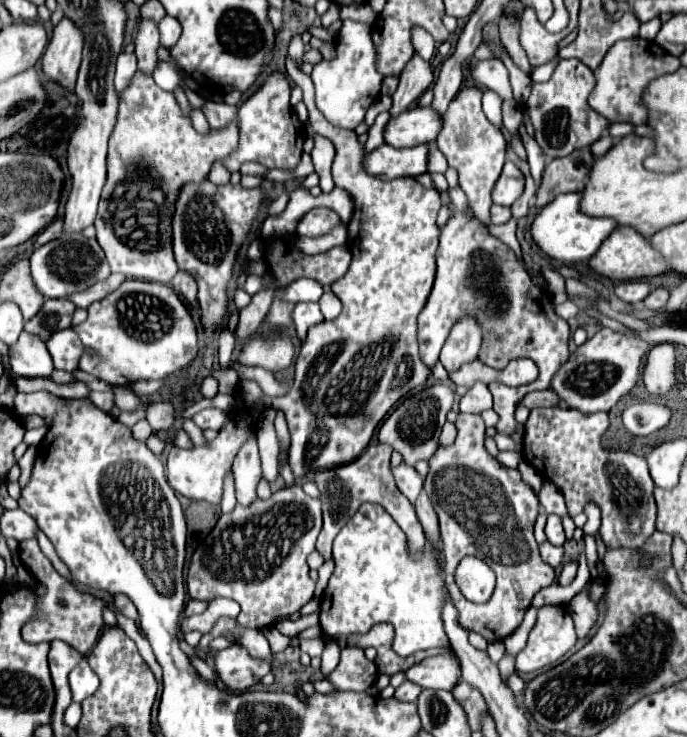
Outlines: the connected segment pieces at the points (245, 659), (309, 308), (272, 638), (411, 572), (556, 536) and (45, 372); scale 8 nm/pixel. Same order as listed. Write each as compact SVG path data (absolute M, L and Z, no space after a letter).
M231 645L229 649L217 651L215 673L223 681L225 689L231 693L243 693L261 683L261 679L271 671L269 663L253 659L243 647Z
M297 305L293 309L293 323L295 323L299 339L303 339L307 335L309 327L313 327L321 321L323 321L323 315L321 315L319 305Z
M271 625L271 627L265 627L265 629L263 629L263 635L265 635L265 637L267 637L267 641L271 643L273 653L283 651L283 649L291 643L291 639L289 639L289 637L285 637L285 635L281 635L273 625Z
M363 503L363 507L359 507L335 537L333 559L335 571L321 597L319 613L325 637L335 639L339 635L367 633L375 623L387 621L395 627L393 651L401 657L431 647L453 653L447 645L441 621L443 575L435 555L427 547L421 561L413 561L407 551L405 533L383 507L375 503Z
M549 515L547 525L545 525L545 533L547 533L547 539L551 545L563 545L565 533L563 533L563 525L561 525L561 517Z
M25 331L9 349L9 365L19 377L51 377L55 369L45 343L37 335Z

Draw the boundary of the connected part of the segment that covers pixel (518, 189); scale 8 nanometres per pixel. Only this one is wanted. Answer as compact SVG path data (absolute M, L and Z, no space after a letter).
M507 161L501 171L501 177L493 189L493 203L509 207L521 197L523 189L525 189L525 177L523 177L521 169L517 165L513 165L511 161Z

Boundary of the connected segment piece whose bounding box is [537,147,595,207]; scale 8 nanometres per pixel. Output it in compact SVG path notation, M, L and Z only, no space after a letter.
M589 147L553 159L543 171L543 181L537 191L537 207L545 207L561 193L583 191L593 165L595 165L595 155L591 153Z

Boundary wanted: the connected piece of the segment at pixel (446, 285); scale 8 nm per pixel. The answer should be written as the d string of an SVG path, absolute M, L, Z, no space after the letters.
M467 207L467 211L453 211L453 215L449 217L447 225L441 229L441 241L439 241L439 249L437 249L437 277L435 277L435 285L433 291L419 315L419 353L425 365L433 367L439 359L439 351L443 347L443 337L449 335L453 323L467 315L473 313L477 315L477 321L483 329L482 345L478 354L480 360L486 365L500 369L505 368L508 363L517 358L529 358L535 361L539 375L533 383L527 383L523 387L505 387L501 383L490 383L490 390L493 395L493 409L499 415L499 423L497 423L497 431L511 437L513 433L521 433L523 425L519 425L515 421L515 407L517 403L531 391L543 391L543 389L551 389L551 379L555 377L555 371L559 371L559 367L563 367L563 363L569 359L569 325L565 319L557 317L555 313L555 305L549 297L549 293L545 293L541 287L537 287L531 281L529 271L525 269L525 265L517 259L517 255L497 237L493 237L489 233L489 229L471 215L471 207Z

